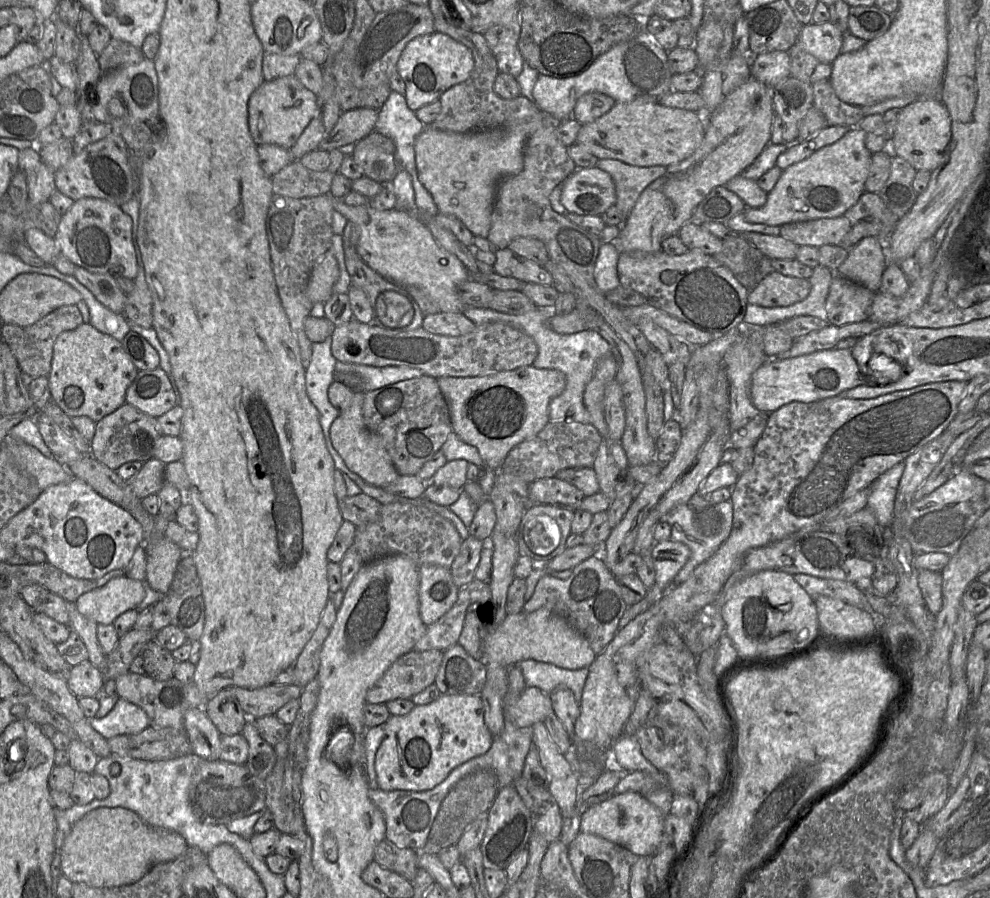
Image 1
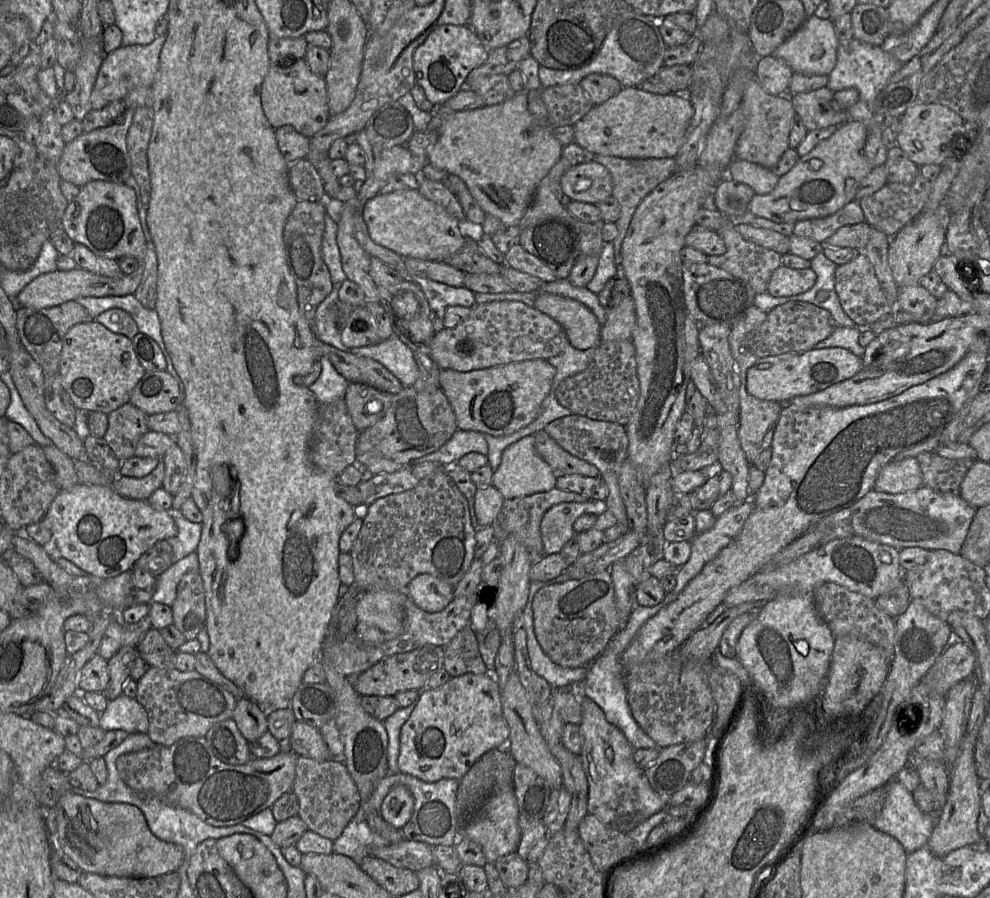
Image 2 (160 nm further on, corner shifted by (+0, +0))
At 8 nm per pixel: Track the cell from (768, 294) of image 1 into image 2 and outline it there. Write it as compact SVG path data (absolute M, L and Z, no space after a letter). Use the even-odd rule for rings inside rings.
M781 265L772 273L766 292L774 297L801 294L815 284L816 278L816 273L810 267L793 269Z

